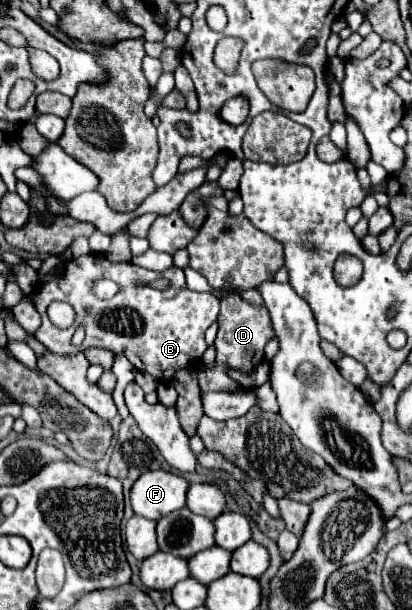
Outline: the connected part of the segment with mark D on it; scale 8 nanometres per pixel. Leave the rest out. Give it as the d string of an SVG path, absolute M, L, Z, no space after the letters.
M230 290L230 296L220 300L218 314L218 336L216 336L216 366L198 372L198 382L202 392L220 392L220 390L238 390L240 386L228 378L228 368L252 370L256 364L264 360L264 346L274 338L272 322L268 318L268 310L264 306L250 306L240 298L238 290Z

